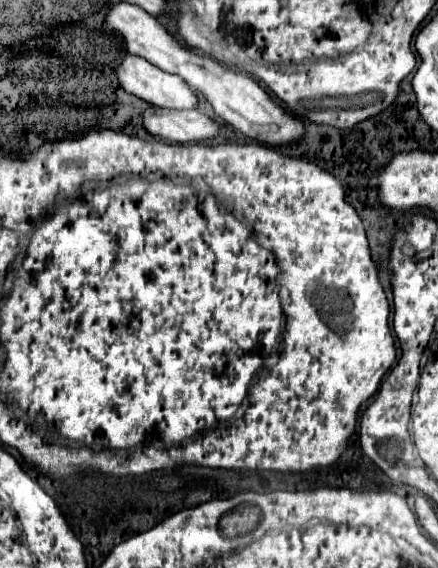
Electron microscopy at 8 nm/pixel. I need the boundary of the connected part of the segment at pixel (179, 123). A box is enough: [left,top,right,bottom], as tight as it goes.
[142,105,218,143]

